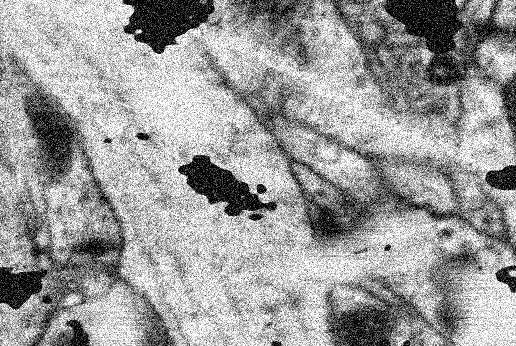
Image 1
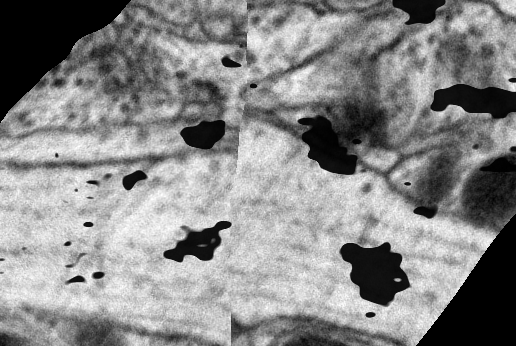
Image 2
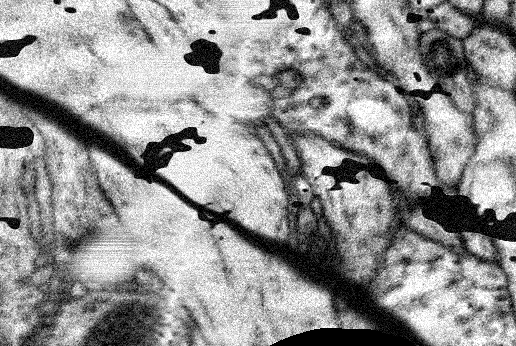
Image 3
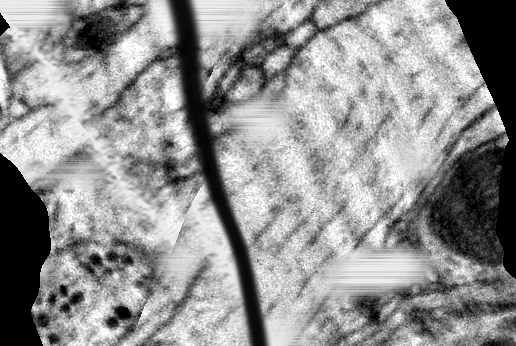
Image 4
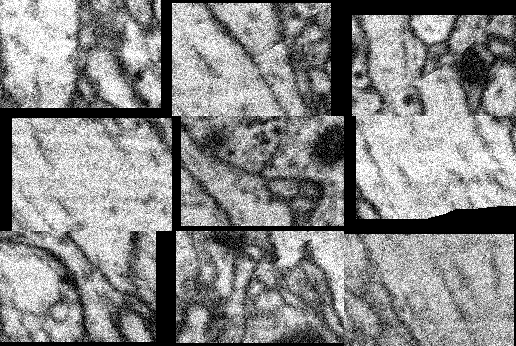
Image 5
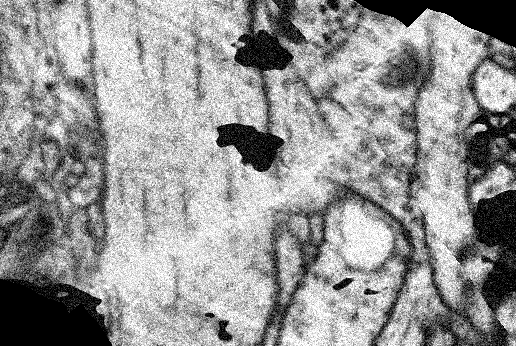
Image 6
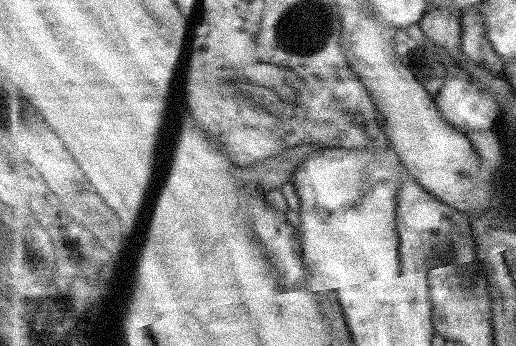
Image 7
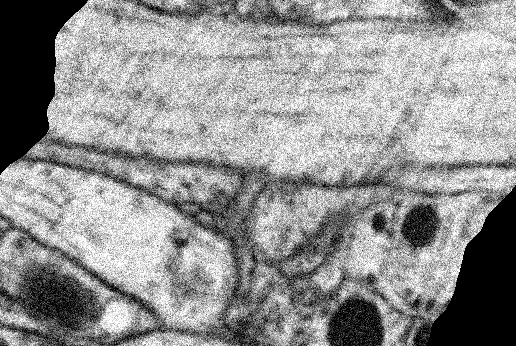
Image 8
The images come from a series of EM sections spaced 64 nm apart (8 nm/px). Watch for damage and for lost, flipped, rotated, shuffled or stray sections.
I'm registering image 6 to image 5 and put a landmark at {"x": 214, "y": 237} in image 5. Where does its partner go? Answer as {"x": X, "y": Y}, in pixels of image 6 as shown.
{"x": 51, "y": 141}

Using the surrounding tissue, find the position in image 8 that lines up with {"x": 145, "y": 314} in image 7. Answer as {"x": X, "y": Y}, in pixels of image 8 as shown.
{"x": 174, "y": 44}

